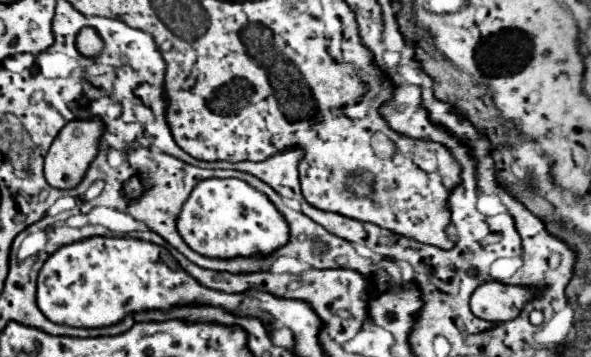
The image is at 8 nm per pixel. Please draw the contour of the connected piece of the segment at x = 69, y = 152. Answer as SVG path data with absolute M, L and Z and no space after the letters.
M92 116L88 120L72 120L70 124L66 124L58 132L56 140L50 146L50 152L46 154L46 162L44 162L46 182L52 188L66 188L66 190L76 188L82 182L90 162L98 154L98 146L100 146L100 138L102 138L104 130L106 130L106 126L102 122L102 118L98 118L98 116Z

